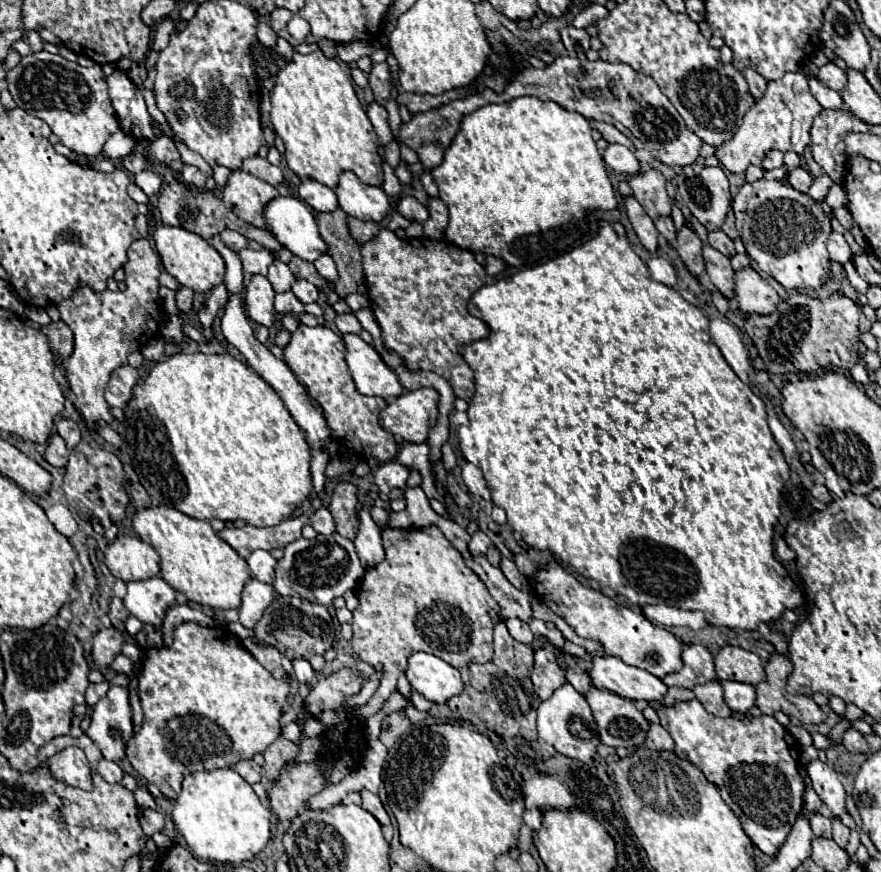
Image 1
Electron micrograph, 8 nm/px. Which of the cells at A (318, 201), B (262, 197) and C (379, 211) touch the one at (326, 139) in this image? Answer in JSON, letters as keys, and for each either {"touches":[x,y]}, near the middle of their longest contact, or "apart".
{"A":{"touches":[317,182]},"B":"apart","C":{"touches":[357,178]}}

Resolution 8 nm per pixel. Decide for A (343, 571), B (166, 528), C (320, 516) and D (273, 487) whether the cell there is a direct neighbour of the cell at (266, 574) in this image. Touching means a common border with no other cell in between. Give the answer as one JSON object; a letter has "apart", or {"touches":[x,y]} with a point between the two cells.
{"A":{"touches":[274,572]},"B":{"touches":[249,568]},"C":"apart","D":"apart"}

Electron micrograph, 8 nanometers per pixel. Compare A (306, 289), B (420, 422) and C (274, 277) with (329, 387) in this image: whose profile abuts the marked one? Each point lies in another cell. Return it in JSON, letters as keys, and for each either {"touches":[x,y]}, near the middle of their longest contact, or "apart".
{"A":"apart","B":{"touches":[380,413]},"C":"apart"}

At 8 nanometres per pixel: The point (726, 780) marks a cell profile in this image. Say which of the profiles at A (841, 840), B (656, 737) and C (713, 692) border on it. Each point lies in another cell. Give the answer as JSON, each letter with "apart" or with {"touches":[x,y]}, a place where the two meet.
{"A":"apart","B":{"touches":[669,734]},"C":{"touches":[709,711]}}

